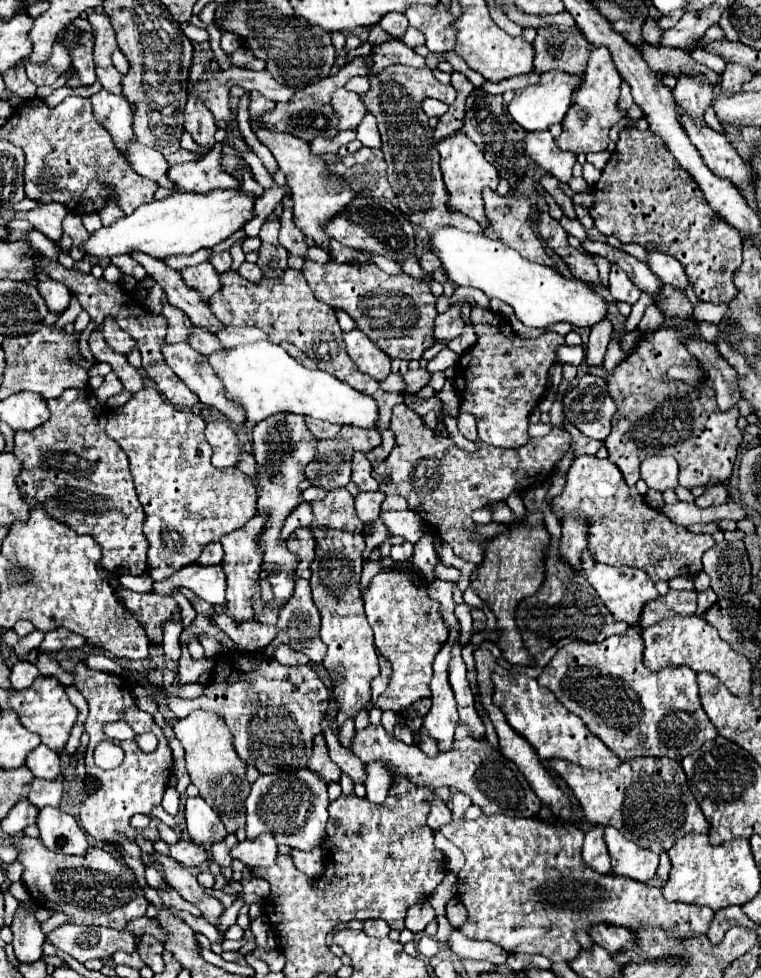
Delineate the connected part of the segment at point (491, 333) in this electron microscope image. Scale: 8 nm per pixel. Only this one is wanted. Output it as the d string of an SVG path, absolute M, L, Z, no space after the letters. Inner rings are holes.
M478 306L472 308L470 322L478 340L456 362L454 386L462 398L460 410L478 418L478 438L486 444L520 448L530 438L529 416L548 390L548 370L556 362L556 350L564 344L564 336L544 332L538 338L524 340L516 336L506 318L498 318Z

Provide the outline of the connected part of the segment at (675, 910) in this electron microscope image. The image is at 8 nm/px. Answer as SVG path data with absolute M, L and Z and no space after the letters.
M492 814L476 820L452 820L450 824L444 824L440 832L466 856L466 864L458 874L458 898L468 912L468 920L460 926L460 932L470 940L490 940L502 946L508 954L540 954L552 962L572 962L582 950L576 940L576 932L590 932L598 922L622 926L630 932L664 928L680 938L690 938L706 934L714 916L714 912L706 906L666 902L660 888L652 888L616 874L602 876L584 866L580 858L584 832L568 822L546 824L538 818L510 818L504 814Z

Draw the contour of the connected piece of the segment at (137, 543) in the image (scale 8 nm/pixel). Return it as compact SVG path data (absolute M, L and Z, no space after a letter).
M66 390L60 398L48 400L50 418L32 432L16 432L14 456L20 460L22 470L16 484L22 492L28 508L44 508L46 514L58 522L68 524L78 534L92 536L102 546L102 568L116 576L146 572L148 540L142 532L144 510L138 502L134 480L128 470L128 458L124 450L104 434L106 408L98 406L94 390Z

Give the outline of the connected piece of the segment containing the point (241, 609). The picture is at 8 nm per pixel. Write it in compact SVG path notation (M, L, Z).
M256 514L256 518L252 518L252 522L248 522L244 528L236 530L234 534L228 534L222 538L222 546L224 546L224 560L222 560L222 570L226 574L228 580L228 590L226 590L226 614L230 618L234 618L236 624L244 624L248 620L252 620L252 592L256 592L258 588L258 574L260 574L260 550L256 546L256 536L260 534L260 530L264 528L264 516Z

